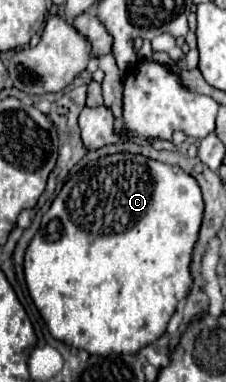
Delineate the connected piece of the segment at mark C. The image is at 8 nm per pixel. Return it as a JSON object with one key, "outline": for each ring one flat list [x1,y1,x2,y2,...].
{"outline":[[116,153,106,155,96,161,90,161,86,167,82,167,78,173,74,173,62,187,62,191,52,201,50,209,44,213,38,233,34,235,32,243,28,245,26,257,24,257,24,275,26,285,32,295,34,305,38,307,42,319,46,321,50,333,54,339,64,341,66,345,78,347,88,351,90,355,110,355,110,353,136,353,138,349,154,343,164,331,166,325,176,311,176,305,186,299,192,287,192,275,190,275,190,263,192,263,192,251,194,243,198,241,198,231,202,225,204,215,204,199,198,181,192,175,186,175,180,167,158,163,154,159,146,159,142,155,134,153]]}

